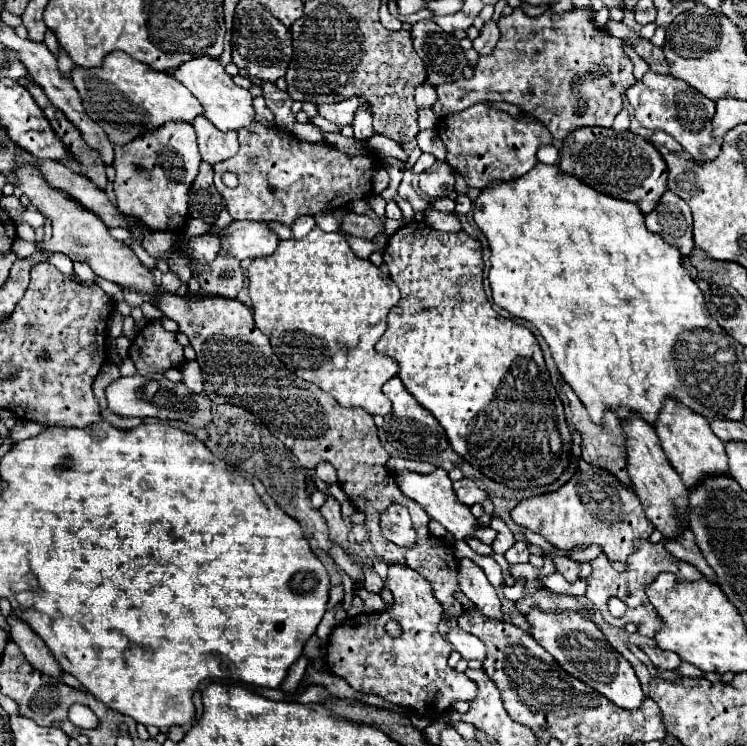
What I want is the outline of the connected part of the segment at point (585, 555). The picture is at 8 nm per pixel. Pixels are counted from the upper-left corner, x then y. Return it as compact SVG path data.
M592 546L592 548L584 548L584 550L572 550L570 554L566 554L566 556L570 556L572 560L580 560L580 562L590 562L592 558L596 558L600 554L600 550L596 548L596 546Z

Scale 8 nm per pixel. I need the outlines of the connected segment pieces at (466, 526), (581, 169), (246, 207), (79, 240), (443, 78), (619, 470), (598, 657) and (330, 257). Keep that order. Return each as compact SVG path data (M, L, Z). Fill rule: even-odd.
M436 468L430 474L420 474L420 472L410 472L410 470L400 470L394 472L394 480L400 486L402 494L414 502L418 502L432 520L440 522L452 536L454 540L464 540L466 536L476 536L478 540L482 540L484 544L492 544L496 538L496 532L488 526L488 528L476 528L476 518L470 514L470 508L464 508L464 504L460 504L454 496L453 482L448 478L448 474L442 468Z
M598 126L576 128L562 140L558 170L576 176L580 182L588 184L590 188L606 196L636 202L642 214L652 212L660 196L668 190L666 184L668 168L662 156L652 148L650 142L646 142L642 136L630 130L616 132L612 128L598 128Z
M260 122L250 124L248 128L238 130L238 142L240 150L236 156L228 158L226 162L214 164L214 186L226 200L226 210L234 220L256 220L256 222L280 222L290 226L296 218L304 214L318 214L336 210L344 204L350 204L354 200L366 198L372 192L372 176L380 168L380 162L376 156L348 156L340 150L336 150L330 144L308 144L302 140L296 140L292 134L280 132L278 128L262 126ZM250 158L256 158L256 164L248 164ZM224 172L234 172L238 176L236 188L226 188L222 182Z
M20 172L20 176L16 176L16 180L18 180L18 188L32 200L32 204L46 218L51 220L53 226L52 238L48 242L38 242L36 244L38 250L34 254L30 254L28 260L32 260L34 264L40 264L40 262L46 262L50 254L62 252L62 254L70 256L72 260L86 262L94 270L96 276L116 282L122 288L134 288L136 292L154 292L152 298L158 296L158 288L154 284L150 270L146 266L142 266L142 262L136 258L136 254L126 244L122 244L110 236L104 222L96 220L96 216L92 216L90 212L76 208L76 204L72 204L72 200L64 200L64 196L56 196L56 192L48 192L48 188L44 188L44 184L40 184L40 176L36 176L36 172Z
M430 20L414 24L410 34L412 46L426 66L430 84L438 86L462 78L466 56L462 54L464 50L460 48L460 42L452 34L444 32L438 24L432 24Z
M568 384L562 386L564 394L568 396L570 400L570 408L572 408L572 418L570 418L570 424L582 434L582 458L588 462L588 464L594 464L606 472L610 472L612 476L616 476L624 486L630 488L630 478L628 478L628 472L626 472L626 438L624 438L624 432L622 432L622 424L620 420L616 420L616 416L612 416L612 412L608 412L608 416L604 416L604 426L598 426L590 420L586 408L582 406L582 402L578 400L578 396L572 392L572 388Z
M530 608L526 614L528 624L532 626L530 636L552 654L552 658L576 680L592 686L596 692L606 696L610 702L614 702L620 708L634 710L640 708L640 702L644 702L644 692L640 688L640 682L630 666L628 660L624 660L606 640L602 630L588 620L586 616L570 610L540 610Z
M316 226L302 240L282 240L272 256L252 260L248 266L248 280L256 328L270 338L276 356L288 370L332 394L342 406L360 406L370 414L382 416L390 412L390 400L382 394L380 388L384 382L398 374L398 364L390 356L378 354L374 344L386 330L388 312L398 304L400 290L390 278L382 278L380 268L376 268L370 260L358 258L342 234L326 234ZM332 344L344 350L344 364L334 366L330 358Z

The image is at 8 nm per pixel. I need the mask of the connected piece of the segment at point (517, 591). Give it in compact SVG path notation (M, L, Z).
M516 580L514 586L504 586L502 592L504 592L504 598L508 598L512 602L520 600L524 596L524 580Z

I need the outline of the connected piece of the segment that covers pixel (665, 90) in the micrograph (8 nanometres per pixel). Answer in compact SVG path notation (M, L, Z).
M646 72L642 80L638 80L626 92L628 102L634 108L636 120L650 130L664 130L674 140L678 140L684 150L696 160L702 162L702 150L716 146L716 138L712 136L712 116L716 112L714 102L706 96L700 96L692 86L676 80L672 76L660 76L654 72Z

